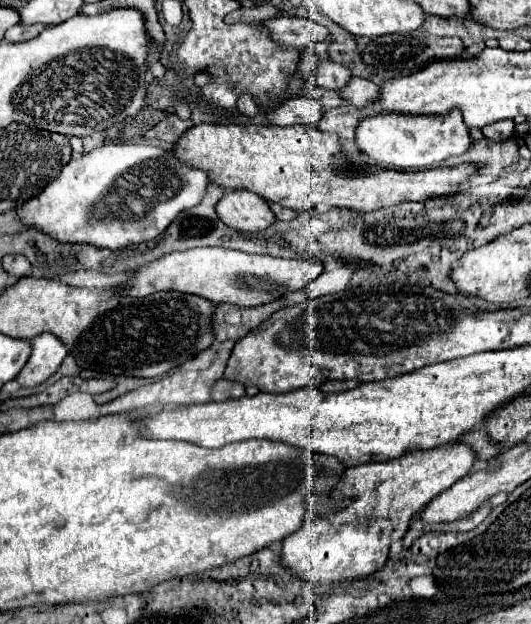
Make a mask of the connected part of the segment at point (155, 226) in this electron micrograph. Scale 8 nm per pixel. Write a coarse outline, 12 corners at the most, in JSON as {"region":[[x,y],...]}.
{"region":[[153,145],[71,159],[17,209],[59,243],[155,239],[209,185]]}

